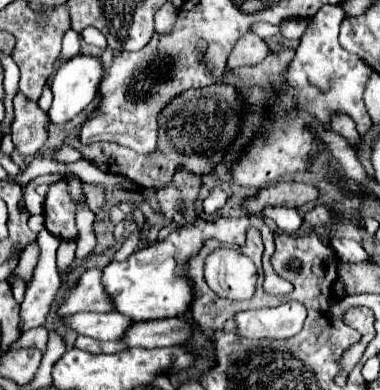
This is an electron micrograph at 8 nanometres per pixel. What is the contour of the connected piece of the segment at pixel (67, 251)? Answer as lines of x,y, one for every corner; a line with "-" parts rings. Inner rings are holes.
60,242
58,248
58,270
60,270
60,278
62,282
66,282
66,272
68,266
74,262
74,252
76,252
76,242

